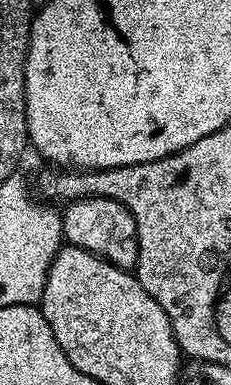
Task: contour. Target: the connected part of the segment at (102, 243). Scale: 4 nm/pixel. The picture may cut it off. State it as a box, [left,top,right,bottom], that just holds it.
[61,198,139,271]

